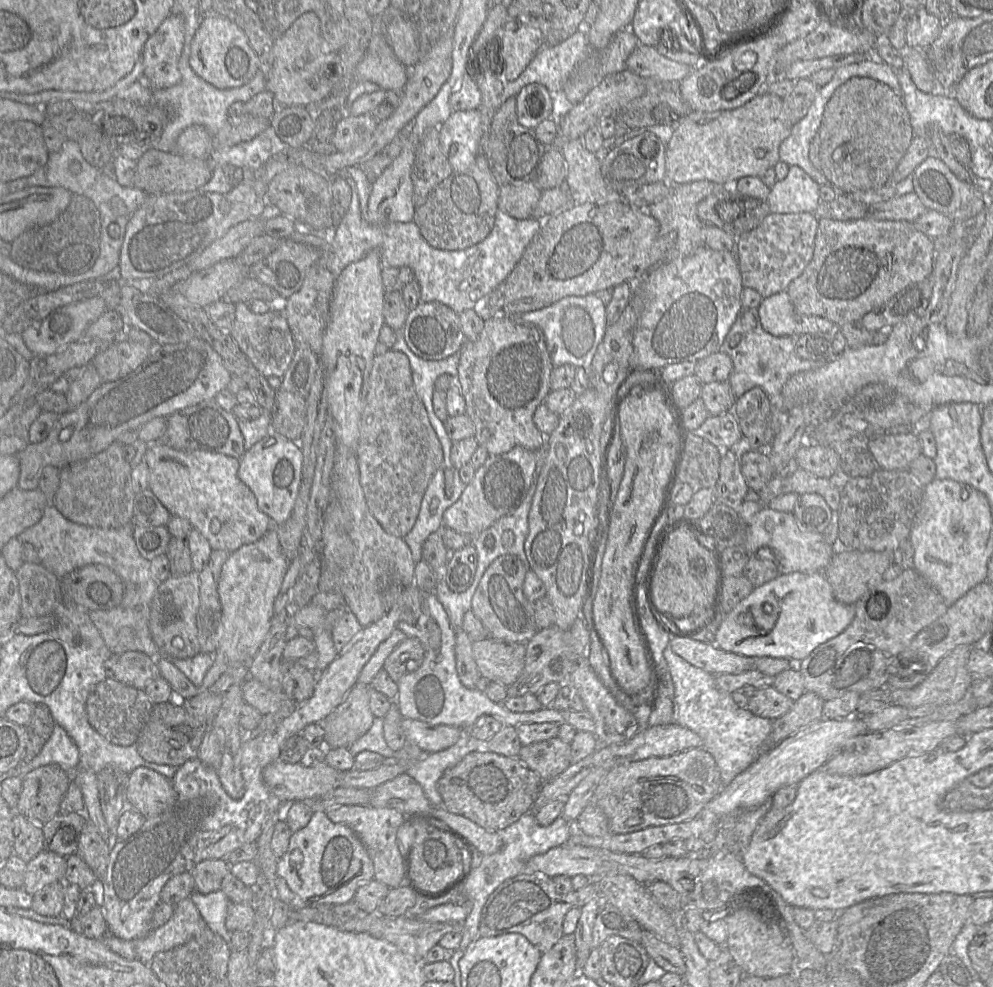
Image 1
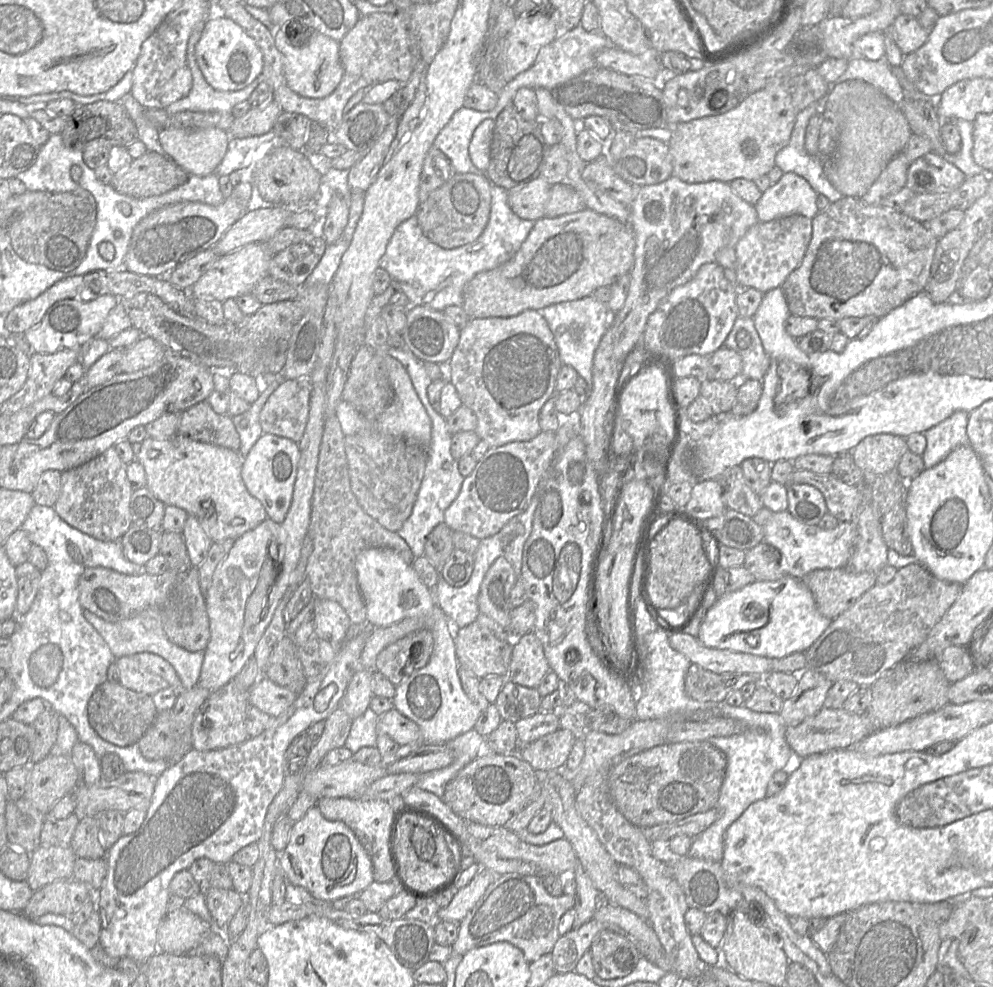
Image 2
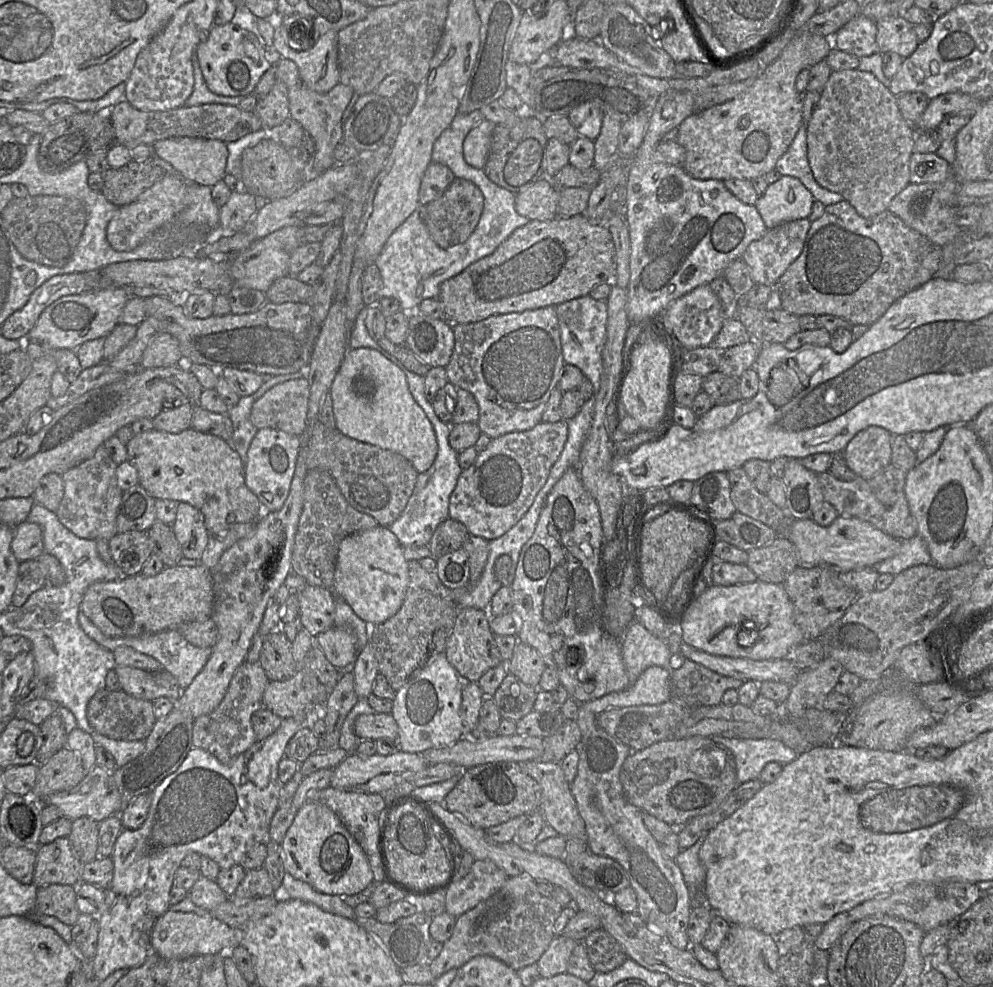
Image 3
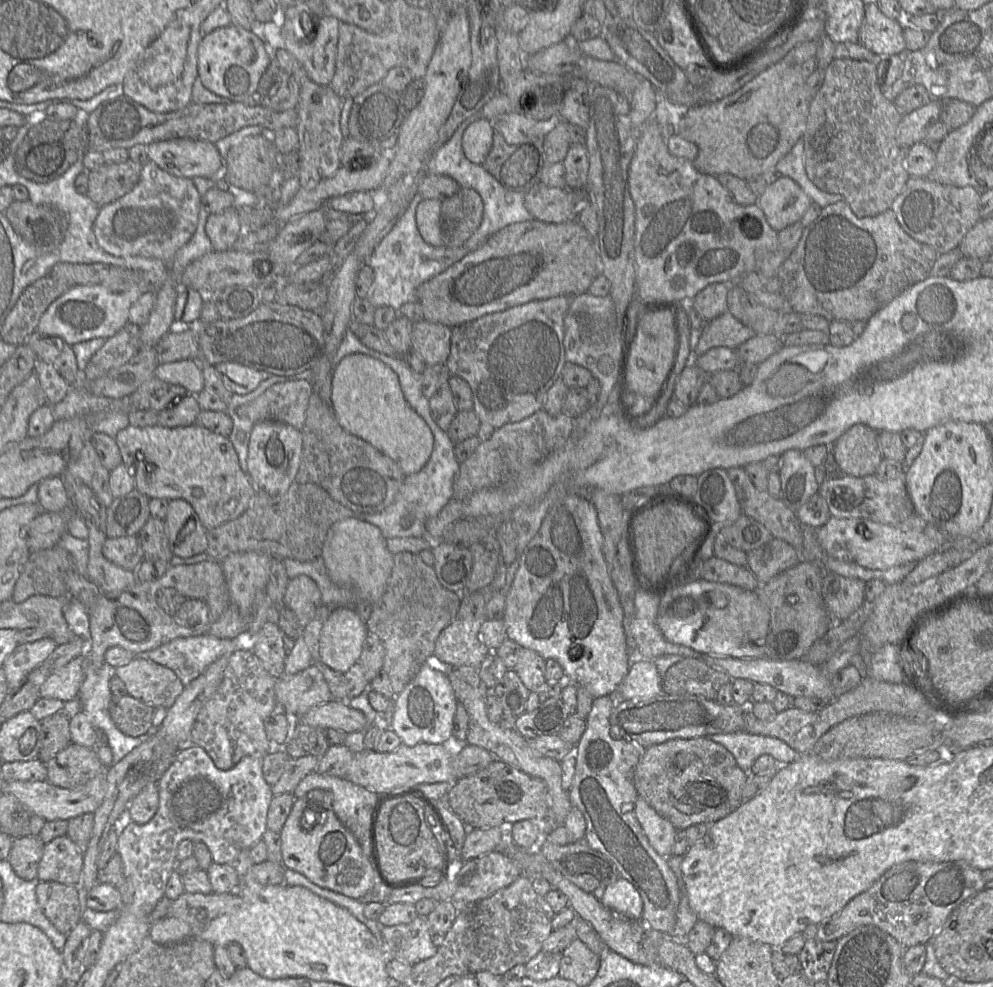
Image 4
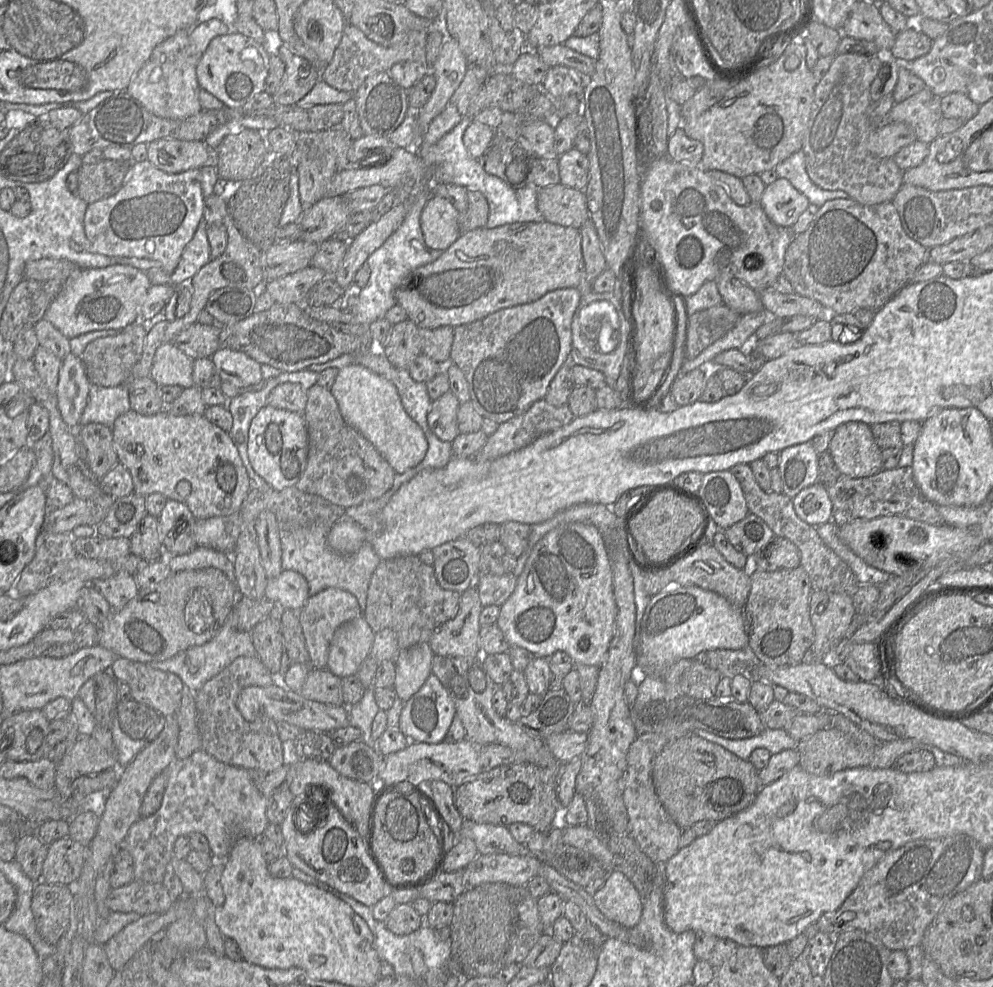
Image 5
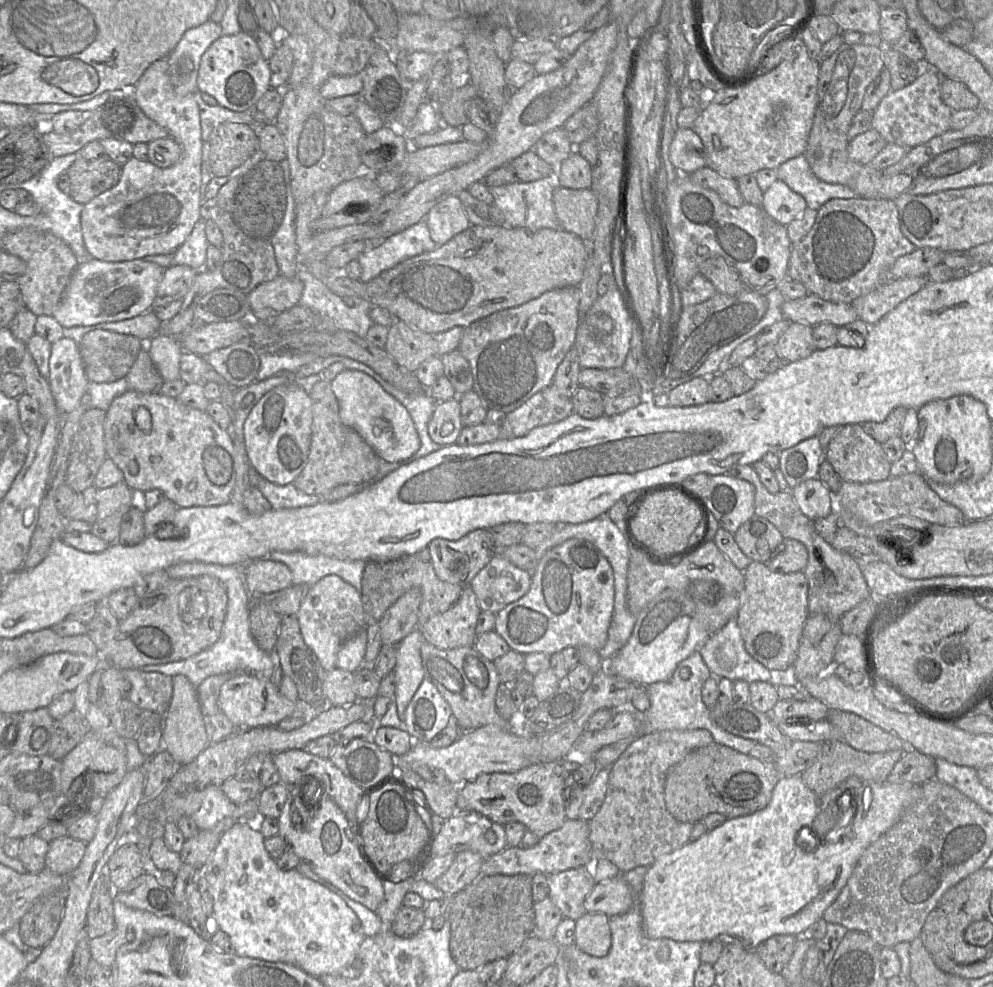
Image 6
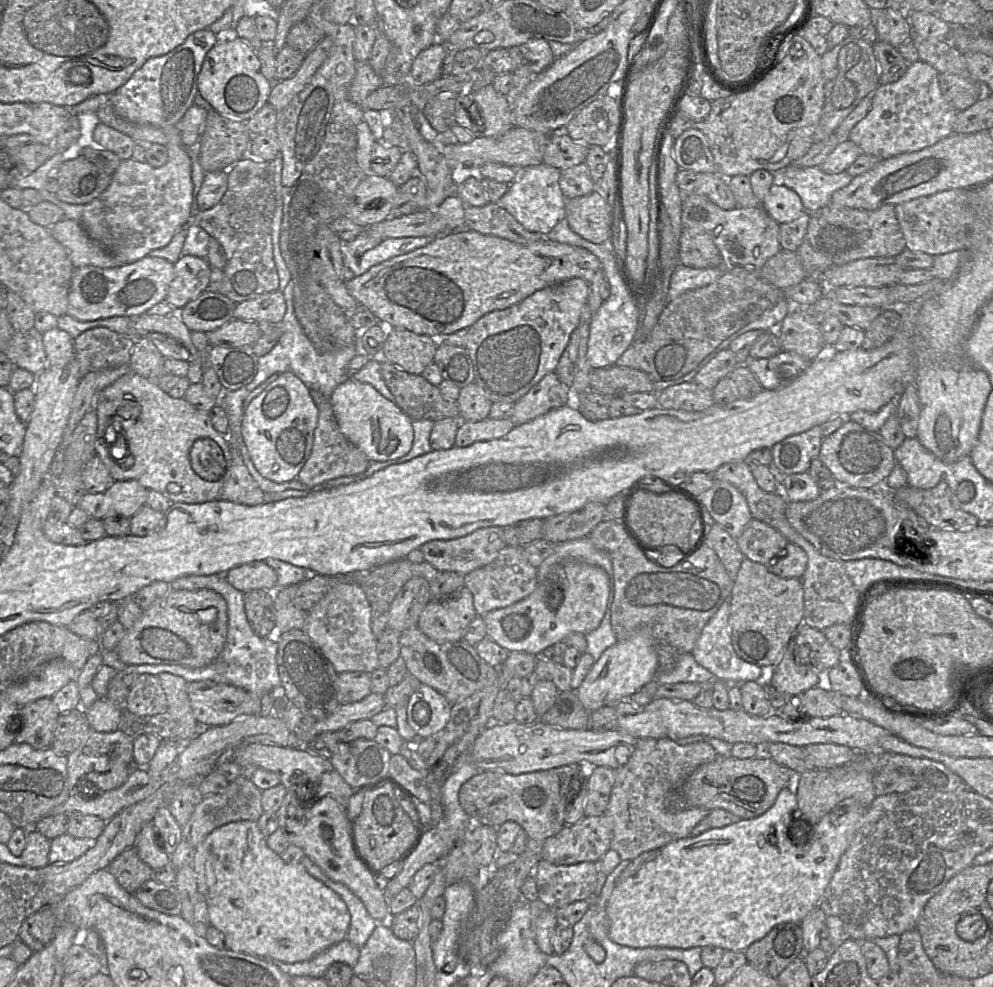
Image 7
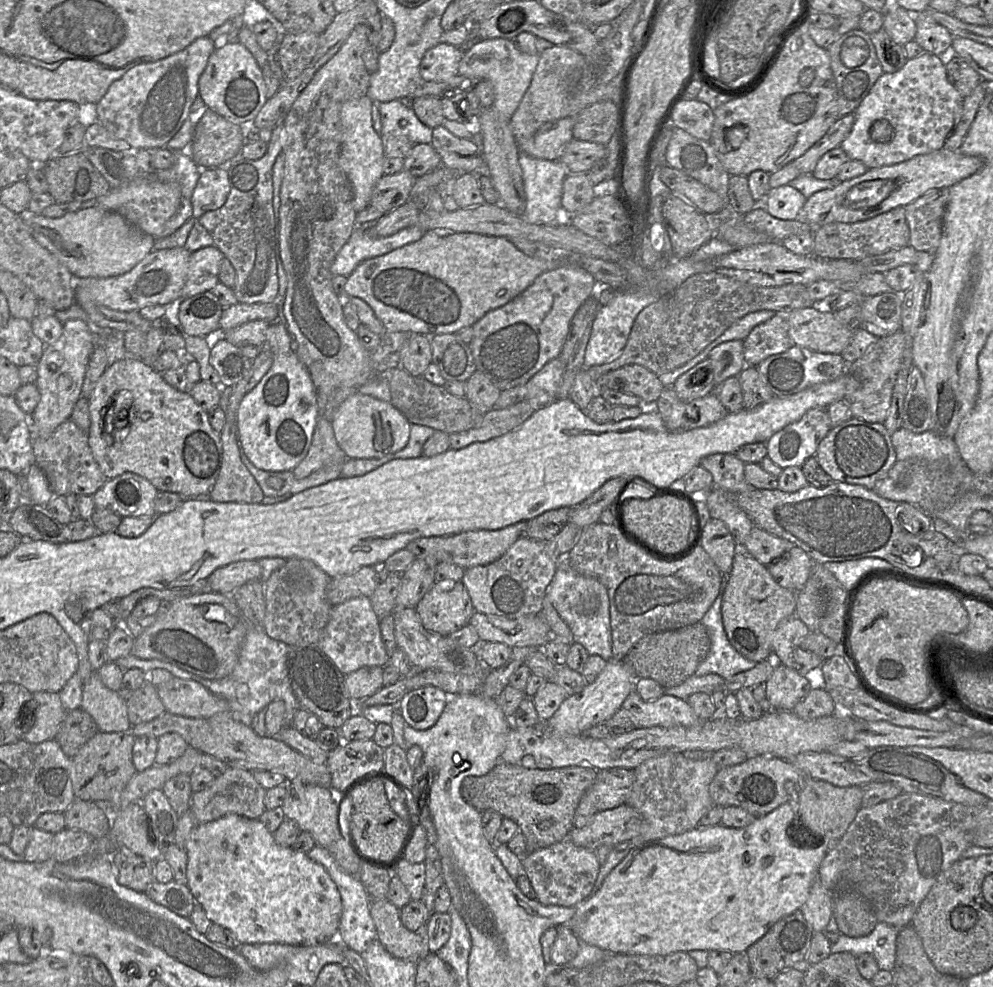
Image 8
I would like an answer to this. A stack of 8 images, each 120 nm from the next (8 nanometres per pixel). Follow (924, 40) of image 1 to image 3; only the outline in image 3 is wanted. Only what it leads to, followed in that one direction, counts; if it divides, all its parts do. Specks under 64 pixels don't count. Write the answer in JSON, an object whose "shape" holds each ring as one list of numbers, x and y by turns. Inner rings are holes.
{"shape":[[893,15,876,21,878,52,895,52,904,59,914,53,920,42,914,25,902,15]]}

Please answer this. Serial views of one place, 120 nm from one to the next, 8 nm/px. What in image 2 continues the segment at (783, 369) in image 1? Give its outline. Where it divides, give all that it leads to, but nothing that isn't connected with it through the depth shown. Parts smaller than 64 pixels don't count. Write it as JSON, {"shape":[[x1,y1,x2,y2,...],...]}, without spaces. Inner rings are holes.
{"shape":[[738,316,723,347,736,351,742,358,741,379,762,381,770,365,752,317]]}

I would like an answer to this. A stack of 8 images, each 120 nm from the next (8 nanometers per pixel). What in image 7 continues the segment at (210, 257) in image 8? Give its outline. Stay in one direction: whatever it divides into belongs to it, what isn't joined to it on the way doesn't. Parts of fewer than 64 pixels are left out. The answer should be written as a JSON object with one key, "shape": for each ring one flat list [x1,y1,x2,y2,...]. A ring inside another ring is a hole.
{"shape":[[181,256,174,263,174,276,164,301,174,309,181,309,206,291,210,275,211,266,206,258]]}

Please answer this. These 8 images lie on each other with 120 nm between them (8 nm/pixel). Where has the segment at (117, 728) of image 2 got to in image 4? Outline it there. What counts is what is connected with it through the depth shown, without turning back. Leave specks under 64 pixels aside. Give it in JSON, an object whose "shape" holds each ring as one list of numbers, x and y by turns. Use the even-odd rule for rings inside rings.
{"shape":[[127,694,113,696,109,713,116,727,131,737,146,737,153,730,156,708]]}

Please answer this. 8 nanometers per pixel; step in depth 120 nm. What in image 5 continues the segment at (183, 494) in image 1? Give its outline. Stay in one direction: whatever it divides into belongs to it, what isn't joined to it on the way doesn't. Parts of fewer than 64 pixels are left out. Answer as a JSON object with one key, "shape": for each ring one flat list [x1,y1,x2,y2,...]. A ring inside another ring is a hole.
{"shape":[[164,409,155,415,144,416,129,410,115,420,111,430,113,448,118,461,130,472,134,493,143,496,160,493,167,499,184,503,196,520,216,516,228,518,237,514,252,489,247,470,230,434,212,424,204,415,177,416],[181,481,191,485,188,496,181,496,177,492,177,485]]}

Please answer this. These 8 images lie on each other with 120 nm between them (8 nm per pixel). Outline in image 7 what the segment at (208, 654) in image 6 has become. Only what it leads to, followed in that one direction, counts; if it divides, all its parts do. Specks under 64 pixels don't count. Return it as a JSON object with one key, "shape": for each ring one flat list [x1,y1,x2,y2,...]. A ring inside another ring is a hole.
{"shape":[[223,574,189,575,177,578,170,583,174,590,200,590,211,589,225,599,228,607,228,631,225,646,219,656,210,664,200,668,189,668,181,665,169,664,140,664,127,665,123,663,115,650,102,649,100,654,103,665,111,666,121,673,153,674,163,672,184,678,187,682,213,681,242,688,251,694,262,695,281,686,280,674,276,661,278,642,276,637,263,638,258,636,251,628,245,613,244,593,233,587]]}

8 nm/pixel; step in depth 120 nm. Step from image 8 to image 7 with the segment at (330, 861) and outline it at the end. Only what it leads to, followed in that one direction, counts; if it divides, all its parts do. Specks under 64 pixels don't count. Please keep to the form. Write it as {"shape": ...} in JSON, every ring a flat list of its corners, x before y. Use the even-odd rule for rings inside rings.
{"shape":[[307,856,300,863,312,877,342,898,351,917,346,939,359,948,363,947,379,923,369,915,363,902,347,886,328,878]]}

